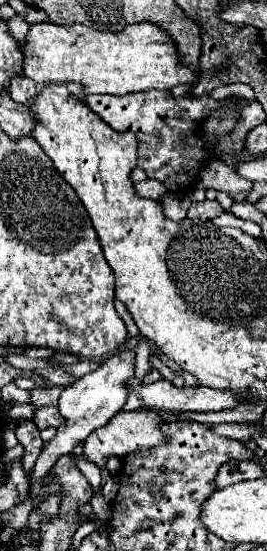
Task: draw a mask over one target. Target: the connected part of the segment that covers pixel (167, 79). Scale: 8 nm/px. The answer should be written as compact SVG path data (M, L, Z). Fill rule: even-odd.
M38 22L30 24L30 30L26 34L24 44L20 46L24 54L24 76L32 78L38 84L64 84L64 82L78 82L84 86L84 94L128 94L128 92L140 92L140 90L170 90L180 84L192 84L198 80L198 74L192 74L192 70L186 70L184 66L178 66L178 52L174 50L174 42L158 30L152 22L140 22L134 26L126 26L118 34L110 32L98 32L90 30L82 24L72 26L58 26L52 22Z

